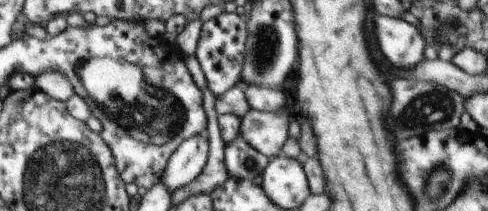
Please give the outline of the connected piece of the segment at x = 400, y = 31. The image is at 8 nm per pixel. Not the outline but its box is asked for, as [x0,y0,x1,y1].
[374,16,426,68]

